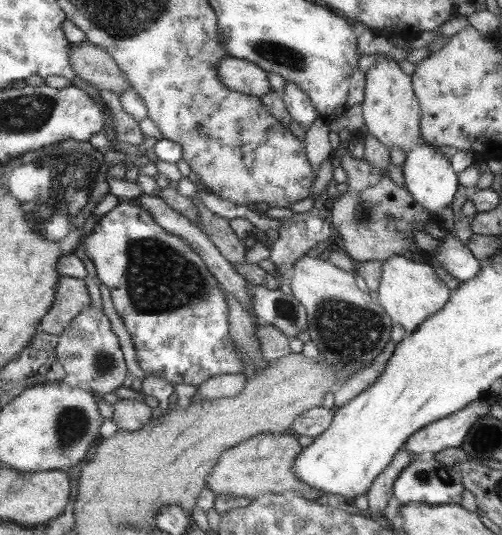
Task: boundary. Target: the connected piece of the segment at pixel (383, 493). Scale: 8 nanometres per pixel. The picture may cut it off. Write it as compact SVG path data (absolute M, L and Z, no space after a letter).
M402 447L398 450L398 453L394 454L390 465L386 466L386 469L378 474L378 477L374 478L373 485L365 493L368 504L368 511L366 513L369 513L371 517L381 517L382 510L386 507L388 500L393 497L392 483L394 483L396 475L412 459L415 459L414 455Z

